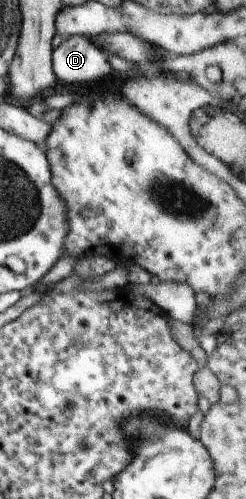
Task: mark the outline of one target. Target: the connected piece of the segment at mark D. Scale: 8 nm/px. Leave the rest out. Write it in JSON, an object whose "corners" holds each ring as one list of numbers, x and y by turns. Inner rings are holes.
{"corners":[[84,34,68,37,52,54,52,68,58,84,72,86,98,82,115,73,107,54,90,37]]}

